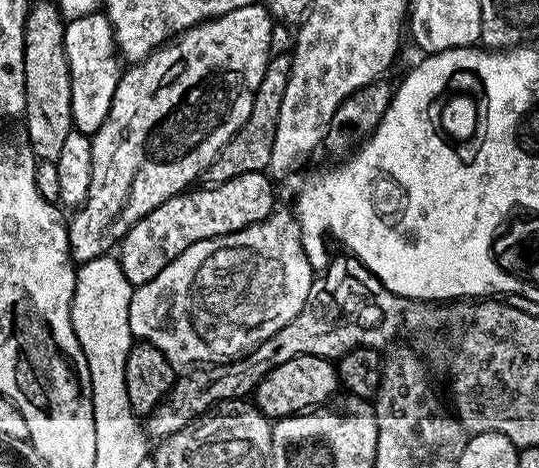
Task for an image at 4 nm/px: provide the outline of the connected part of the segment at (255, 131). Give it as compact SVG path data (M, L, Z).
M290 55L271 58L264 77L260 77L260 85L252 101L252 113L248 113L248 121L218 151L200 179L203 184L217 185L224 181L232 181L232 177L244 177L244 173L265 172L270 166L272 141L276 141L276 121L280 117L280 101L284 97L284 89L288 85Z

